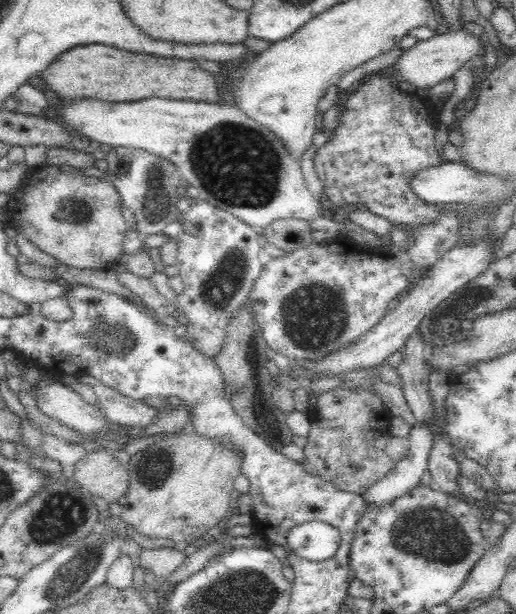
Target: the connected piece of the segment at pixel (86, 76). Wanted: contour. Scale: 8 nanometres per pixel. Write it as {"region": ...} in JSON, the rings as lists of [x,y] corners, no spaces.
{"region":[[[102,44],[84,45],[60,54],[48,67],[41,72],[46,85],[64,99],[80,99],[92,97],[100,101],[138,101],[149,97],[171,100],[192,100],[205,102],[222,101],[220,83],[214,75],[204,70],[196,61],[178,58],[165,58],[145,53],[129,52],[124,49]]]}

